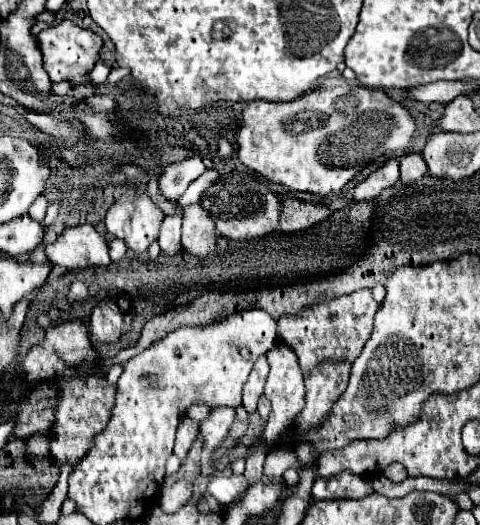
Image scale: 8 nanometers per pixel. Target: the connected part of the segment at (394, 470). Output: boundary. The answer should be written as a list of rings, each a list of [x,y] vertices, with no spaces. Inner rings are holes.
[[[390,464],[388,468],[384,468],[384,474],[386,474],[386,478],[390,478],[392,482],[402,482],[402,480],[406,480],[406,476],[408,476],[402,464]]]

